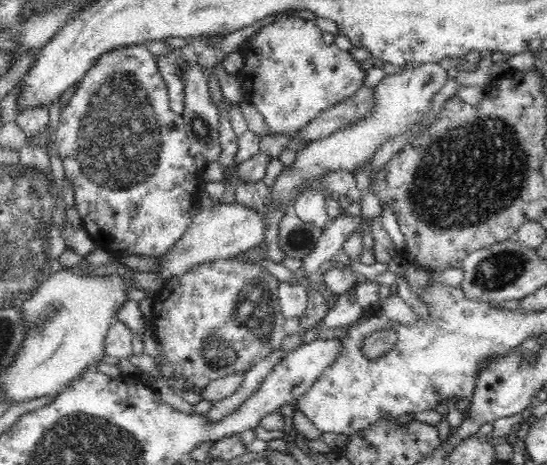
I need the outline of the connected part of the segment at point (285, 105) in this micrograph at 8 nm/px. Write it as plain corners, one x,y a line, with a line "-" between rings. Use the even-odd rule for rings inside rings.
295,17
282,18
261,27
248,41
249,46
246,48
249,49
239,50
243,57
243,67
237,77
242,82
245,99
264,116
270,130
279,135
305,128
319,112
351,98
359,88
365,86
367,71
361,67
361,62
353,59
349,51
343,52
335,45
328,46
323,41
323,31
313,21

